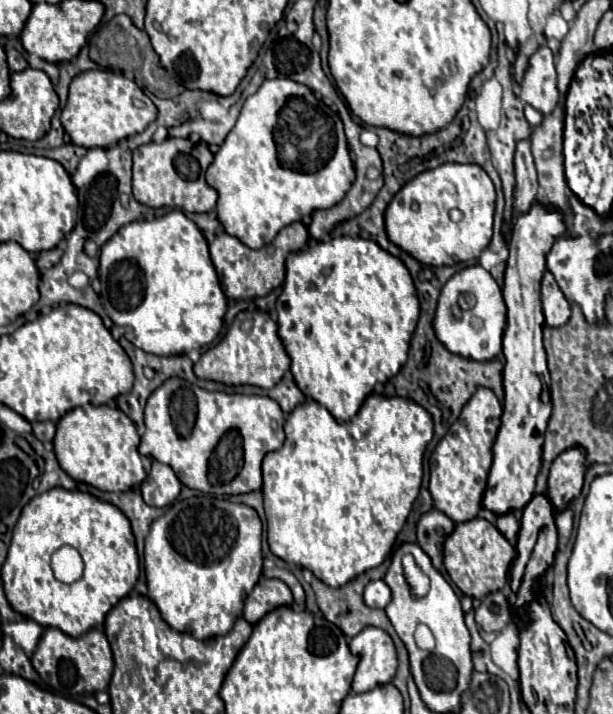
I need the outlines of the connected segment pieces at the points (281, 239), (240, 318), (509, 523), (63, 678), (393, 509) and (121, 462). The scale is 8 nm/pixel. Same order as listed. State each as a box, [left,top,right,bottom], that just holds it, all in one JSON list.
[[209,222,309,300],[195,310,291,388],[497,514,519,542],[31,628,113,698],[263,394,433,588],[53,406,151,492]]

